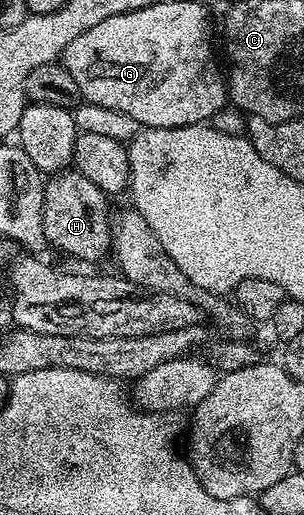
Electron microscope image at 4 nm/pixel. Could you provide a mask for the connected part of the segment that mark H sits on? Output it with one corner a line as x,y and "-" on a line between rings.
76,170
50,175
44,181
44,187
42,234
46,245
81,260
93,260
104,252
108,253
113,243
113,225
107,193

